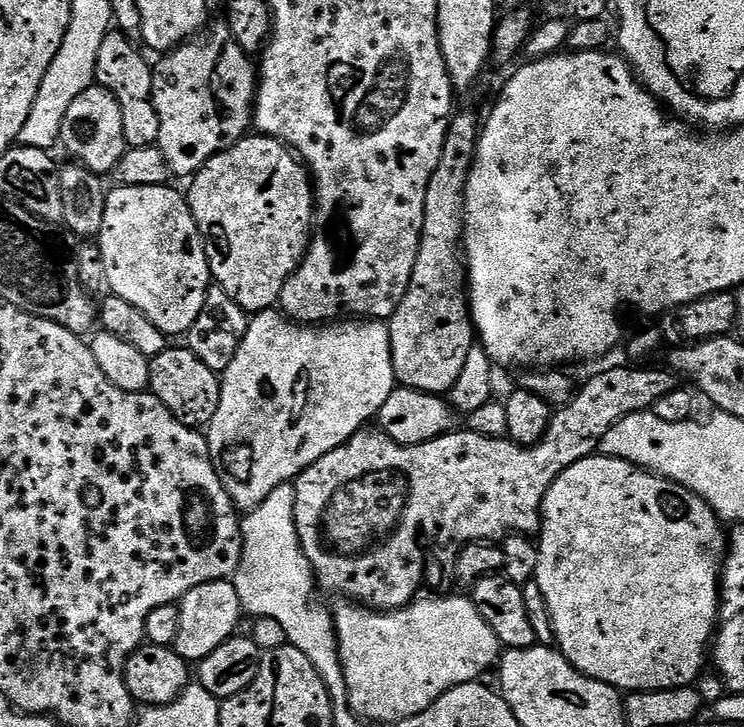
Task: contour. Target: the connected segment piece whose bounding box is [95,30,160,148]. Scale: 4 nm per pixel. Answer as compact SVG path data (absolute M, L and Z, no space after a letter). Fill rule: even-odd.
M119 30L108 33L108 37L98 49L95 83L108 88L116 95L116 101L124 115L124 143L128 148L151 148L158 138L160 119L156 105L152 102L152 69L151 63L144 61L140 49Z

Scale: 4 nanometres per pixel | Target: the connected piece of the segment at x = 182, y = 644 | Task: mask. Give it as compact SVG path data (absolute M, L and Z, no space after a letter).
M231 579L206 582L194 590L190 590L179 601L180 621L178 622L178 638L175 649L183 660L199 662L205 660L218 646L222 646L237 635L240 624L240 608L242 602L238 598L238 590Z

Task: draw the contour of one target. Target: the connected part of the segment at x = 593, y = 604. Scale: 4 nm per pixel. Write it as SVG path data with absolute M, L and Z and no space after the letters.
M593 454L584 460L574 462L551 484L544 496L542 523L538 533L538 570L535 580L546 598L546 606L550 610L552 625L556 631L555 643L577 670L585 676L593 676L619 688L625 693L653 692L654 690L670 690L686 688L697 683L700 667L709 659L710 645L718 627L720 614L720 577L726 555L726 532L723 532L722 521L706 501L694 495L680 484L658 476L618 456Z

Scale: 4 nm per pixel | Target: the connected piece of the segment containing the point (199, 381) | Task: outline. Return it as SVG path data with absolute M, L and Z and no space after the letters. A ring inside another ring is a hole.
M165 347L150 360L150 391L186 426L199 429L214 418L220 401L221 377L187 348Z

